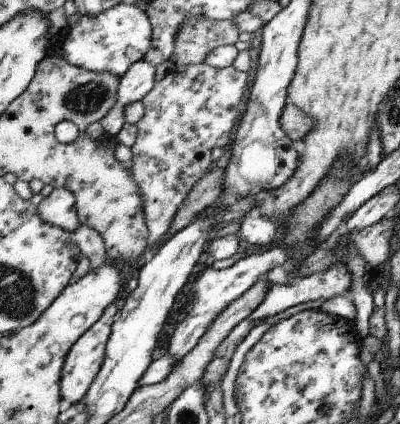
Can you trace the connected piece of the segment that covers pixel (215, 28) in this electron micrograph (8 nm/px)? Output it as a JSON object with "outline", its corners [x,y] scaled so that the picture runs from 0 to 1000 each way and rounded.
{"outline":[[[473,42],[438,85],[438,118],[425,142],[445,156],[513,149],[518,127],[558,106],[585,106],[600,75],[583,47]]]}

